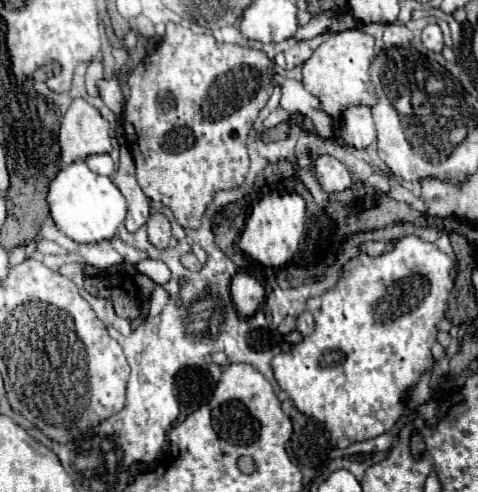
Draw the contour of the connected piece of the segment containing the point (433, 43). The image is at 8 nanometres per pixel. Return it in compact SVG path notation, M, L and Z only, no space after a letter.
M431 22L431 24L427 24L425 28L423 28L423 44L429 48L429 50L433 50L433 52L441 52L443 50L443 32L441 32L441 28L439 28L439 24L435 24L435 22Z

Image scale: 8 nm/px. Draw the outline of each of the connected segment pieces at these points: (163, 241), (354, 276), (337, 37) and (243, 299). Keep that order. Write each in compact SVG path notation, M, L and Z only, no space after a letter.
M153 214L147 222L147 236L149 236L149 242L159 248L159 250L165 250L169 246L169 240L171 240L171 226L169 226L169 220L163 216L163 214Z
M407 236L397 240L395 250L389 254L377 258L361 254L353 258L343 268L343 278L333 290L307 302L307 310L315 318L315 332L289 352L275 356L271 366L279 386L291 396L297 410L325 424L335 448L377 438L389 432L403 414L403 392L415 386L421 374L435 364L431 348L437 342L437 326L453 290L453 270L453 260L435 244Z
M337 32L323 42L303 68L303 86L313 92L327 114L339 122L341 110L349 104L373 106L377 102L369 82L369 62L375 56L375 40L365 32Z
M237 272L237 280L231 280L233 304L237 306L237 312L243 318L249 318L249 314L255 314L261 308L265 294L267 288L261 274Z

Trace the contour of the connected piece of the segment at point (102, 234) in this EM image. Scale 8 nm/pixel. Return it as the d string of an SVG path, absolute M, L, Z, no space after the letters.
M77 160L59 170L51 180L47 202L51 208L51 218L61 232L65 232L75 242L103 242L117 234L117 228L125 220L125 198L109 176L101 176L89 170L87 162Z

